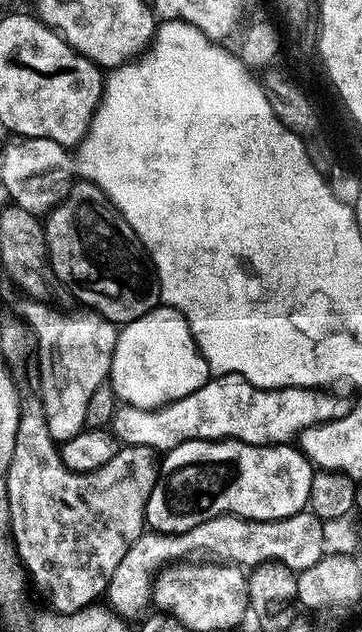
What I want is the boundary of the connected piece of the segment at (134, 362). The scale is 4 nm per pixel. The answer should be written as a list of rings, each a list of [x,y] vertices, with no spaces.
[[[161,304],[146,312],[146,316],[119,327],[110,385],[123,405],[153,410],[198,392],[209,377],[208,365],[190,332],[190,324],[173,306]]]

